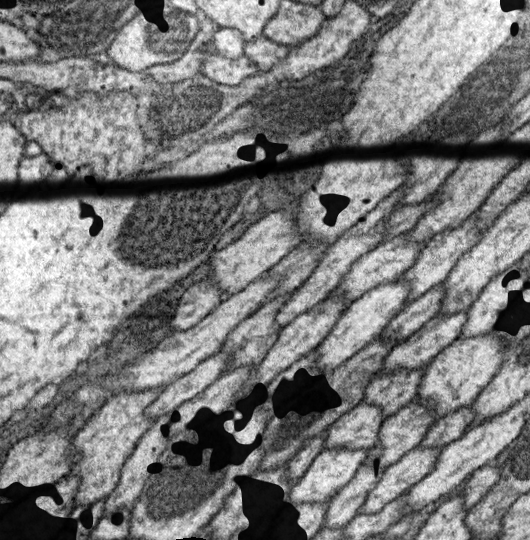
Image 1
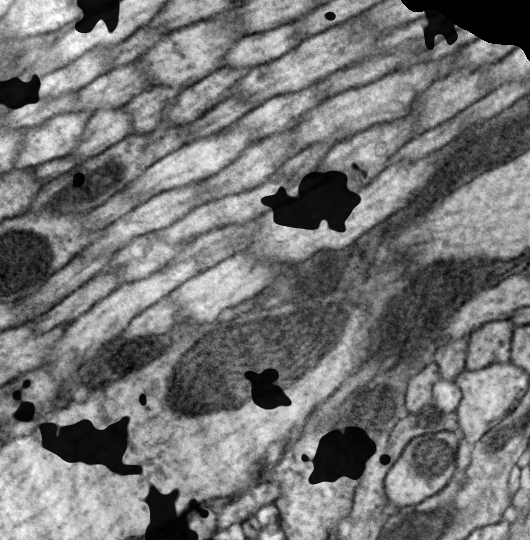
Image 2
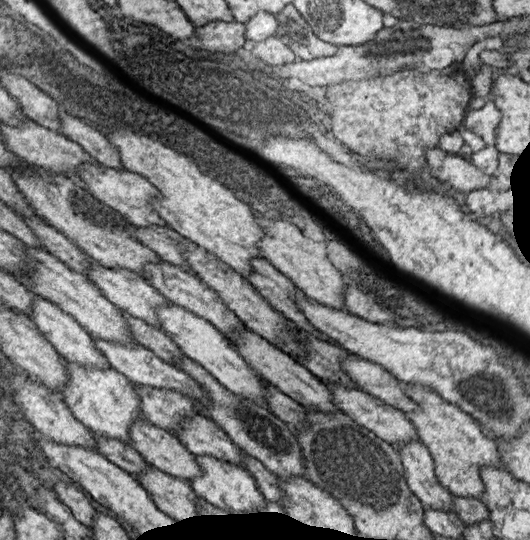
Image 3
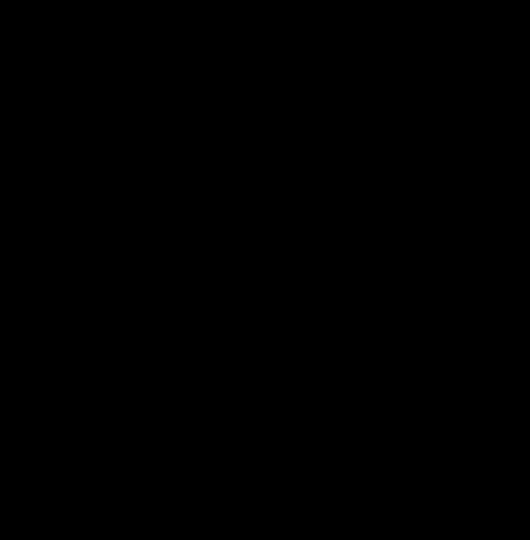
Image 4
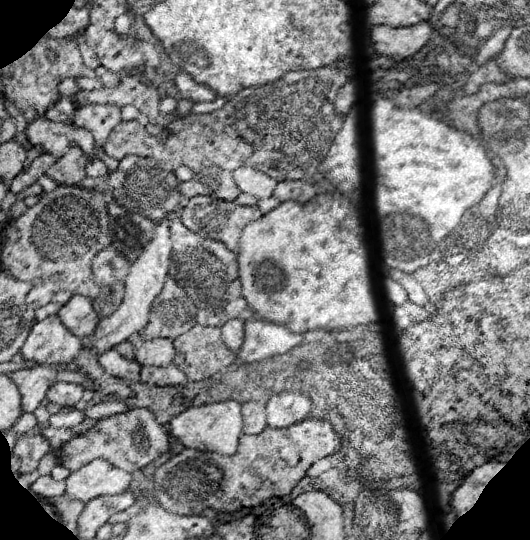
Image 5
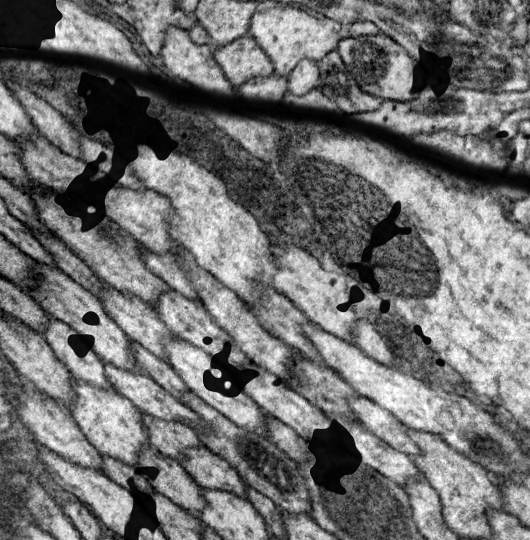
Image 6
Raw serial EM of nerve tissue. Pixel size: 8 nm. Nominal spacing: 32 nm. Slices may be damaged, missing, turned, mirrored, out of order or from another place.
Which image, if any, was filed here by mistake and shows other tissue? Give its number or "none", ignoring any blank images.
5

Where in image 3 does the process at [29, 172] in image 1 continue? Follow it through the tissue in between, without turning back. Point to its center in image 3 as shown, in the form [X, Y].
[486, 121]

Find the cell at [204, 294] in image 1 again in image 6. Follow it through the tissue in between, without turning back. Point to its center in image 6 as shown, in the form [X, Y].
[368, 339]

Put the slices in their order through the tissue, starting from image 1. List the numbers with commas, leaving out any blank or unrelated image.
1, 2, 6, 3

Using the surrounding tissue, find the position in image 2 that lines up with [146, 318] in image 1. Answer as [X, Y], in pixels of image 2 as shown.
[128, 359]

